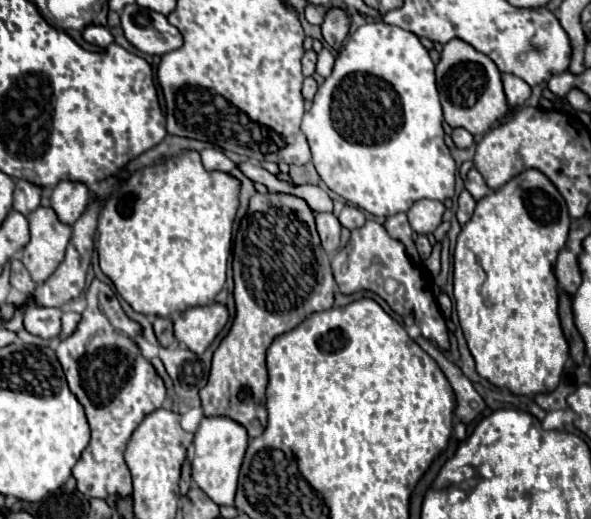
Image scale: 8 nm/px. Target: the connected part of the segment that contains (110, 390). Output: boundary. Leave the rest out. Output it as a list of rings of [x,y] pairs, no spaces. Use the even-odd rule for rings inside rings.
[[[94,279],[76,331],[56,347],[68,387],[84,407],[92,429],[92,439],[72,469],[76,487],[86,497],[106,499],[110,495],[132,495],[130,471],[124,463],[126,445],[142,419],[162,407],[166,399],[166,385],[154,365],[142,355],[134,341],[138,339],[136,335],[142,337],[142,327],[124,313],[114,291],[106,283]]]

